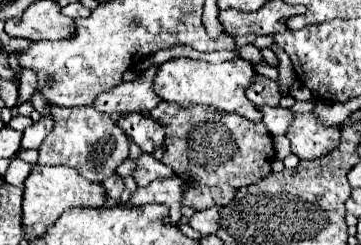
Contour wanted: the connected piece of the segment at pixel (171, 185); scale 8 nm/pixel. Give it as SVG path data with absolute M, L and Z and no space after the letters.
M174 175L170 179L156 179L148 187L138 187L132 193L130 203L134 207L144 207L152 203L168 205L168 215L164 217L166 223L178 223L180 221L180 195L184 189L184 179Z

